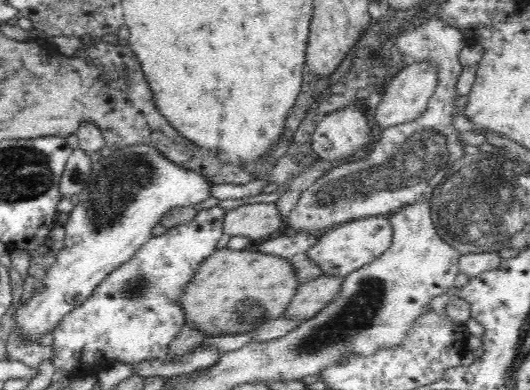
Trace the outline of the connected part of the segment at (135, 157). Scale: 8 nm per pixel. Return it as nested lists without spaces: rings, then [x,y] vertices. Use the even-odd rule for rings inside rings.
[[[137,143],[114,148],[110,155],[102,153],[98,161],[92,162],[90,183],[86,185],[83,197],[74,200],[72,211],[69,213],[65,227],[64,248],[57,255],[57,261],[49,270],[44,279],[46,287],[34,294],[26,305],[21,302],[17,308],[16,328],[18,336],[22,340],[38,342],[38,338],[44,333],[53,333],[60,325],[60,321],[74,311],[81,303],[84,303],[94,289],[106,279],[114,269],[118,269],[122,263],[130,261],[138,249],[152,236],[152,229],[162,221],[162,217],[174,209],[174,207],[194,207],[196,203],[202,203],[210,197],[213,183],[192,168],[180,166],[168,160],[158,149]]]

